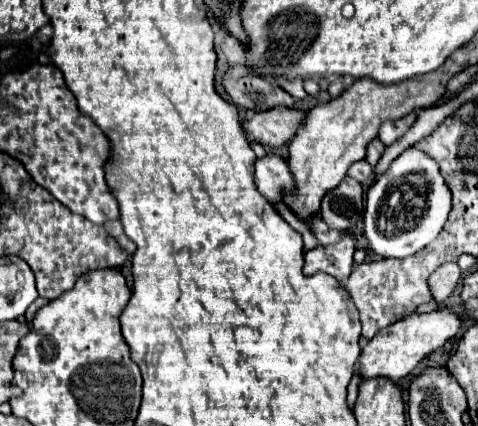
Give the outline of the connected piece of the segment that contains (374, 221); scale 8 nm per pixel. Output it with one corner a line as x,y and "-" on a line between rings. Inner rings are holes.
412,146
412,148
406,148
390,164
390,168
370,186
366,194
366,208
364,208
364,218
362,218
364,236
370,242
370,250
374,250
378,256
406,258
420,252
438,236
440,228
444,226
444,220
448,218
450,208
452,208
452,194
450,194
448,184
444,184
440,166
426,152
420,152
418,148

